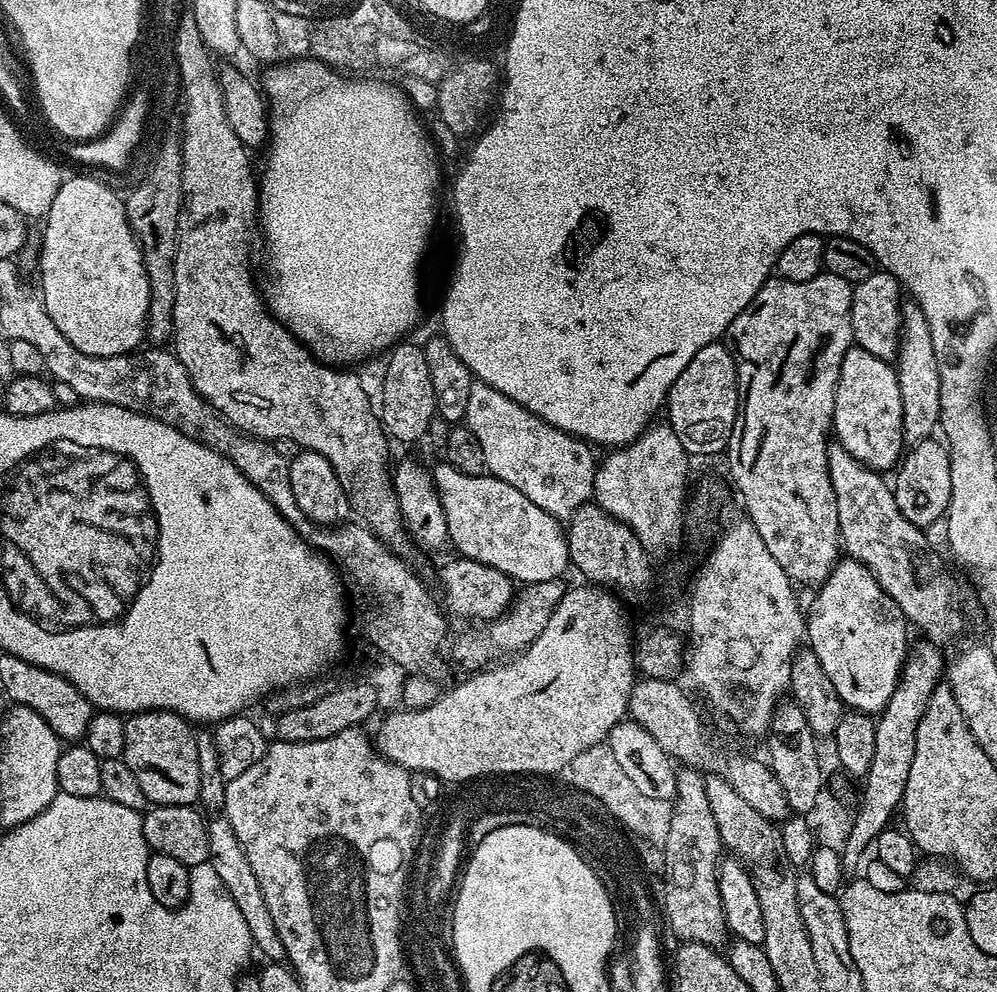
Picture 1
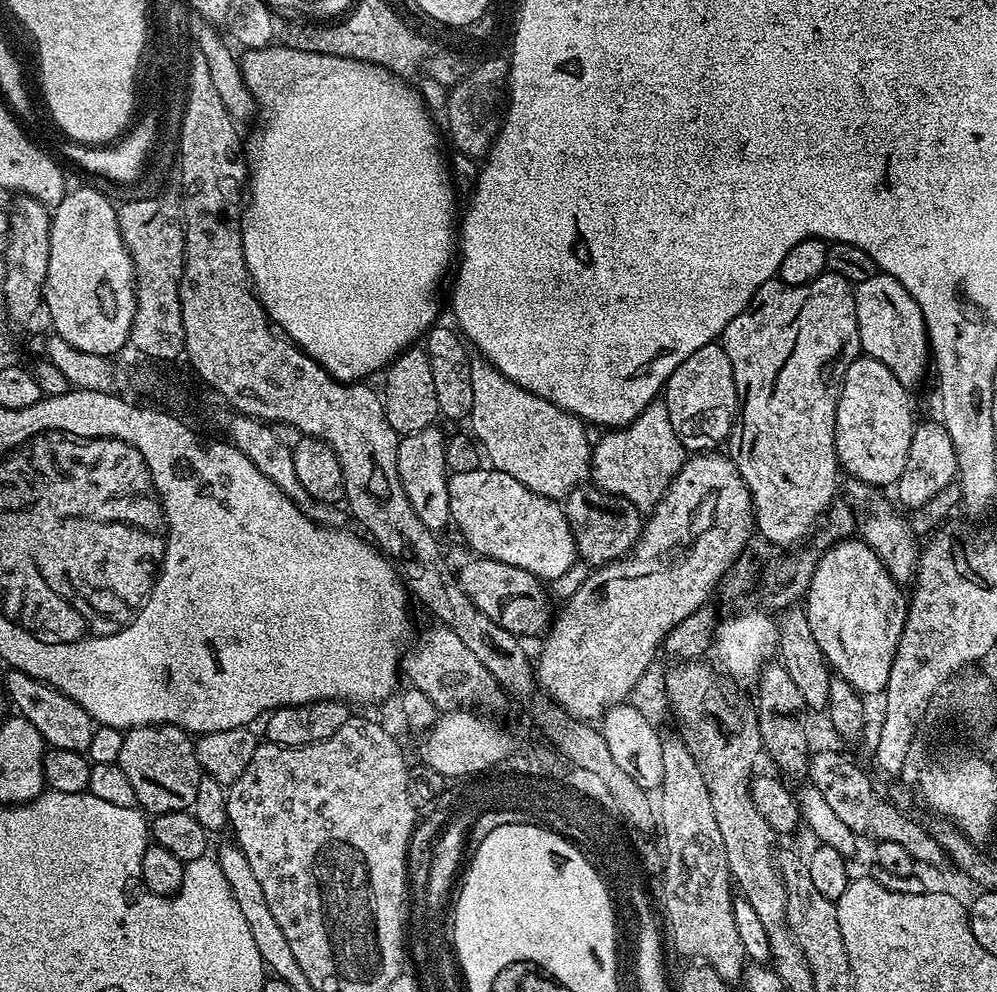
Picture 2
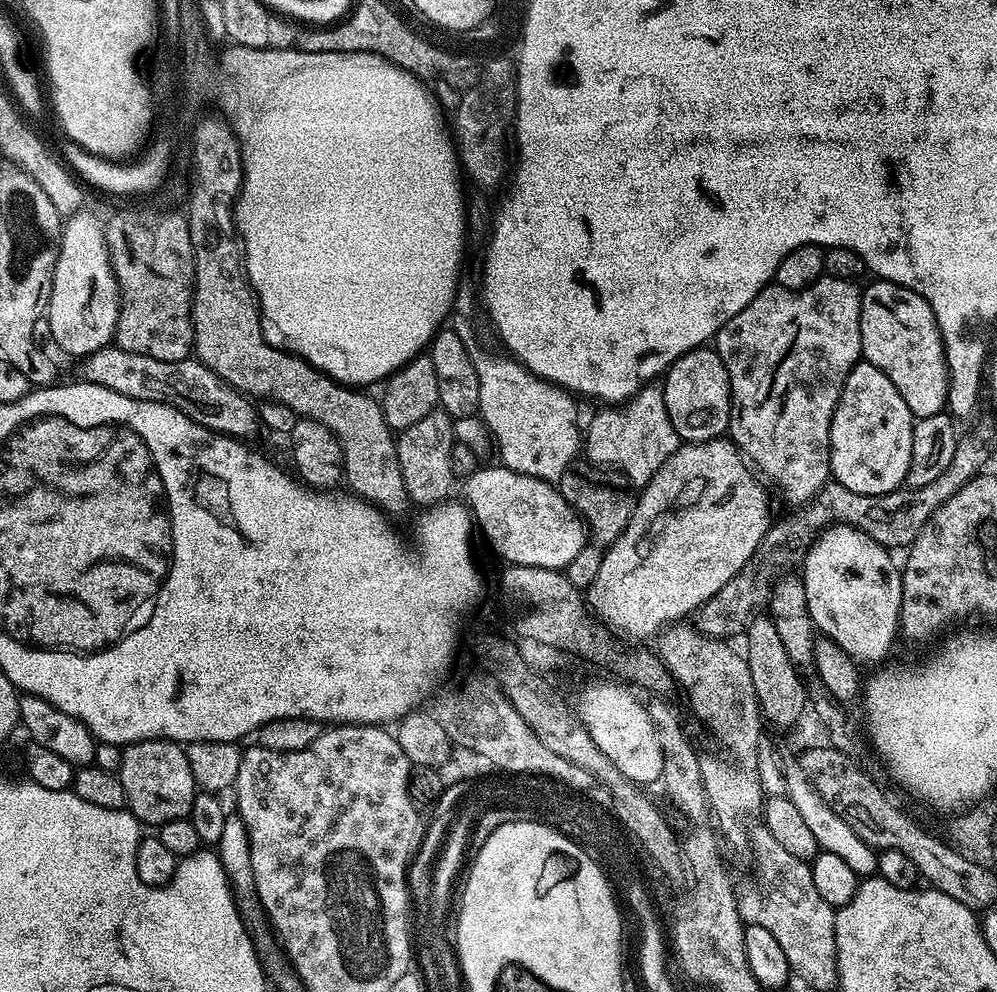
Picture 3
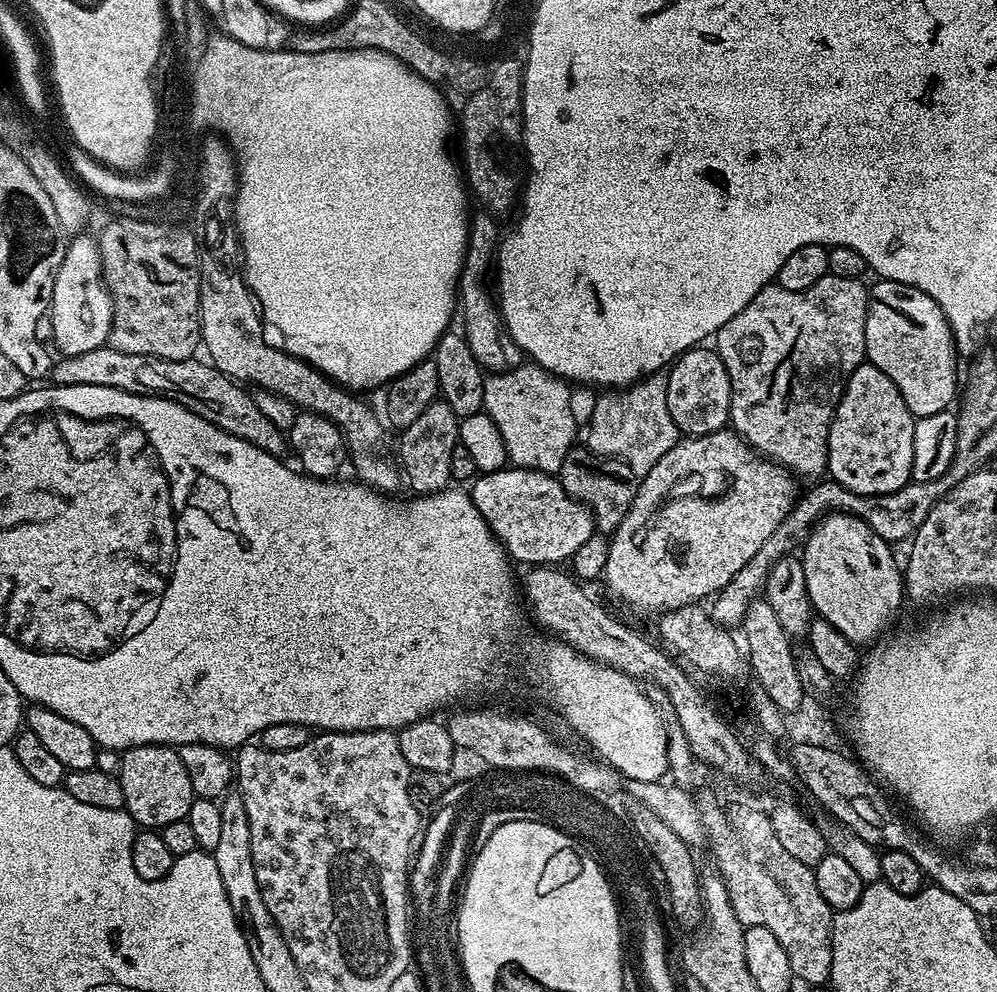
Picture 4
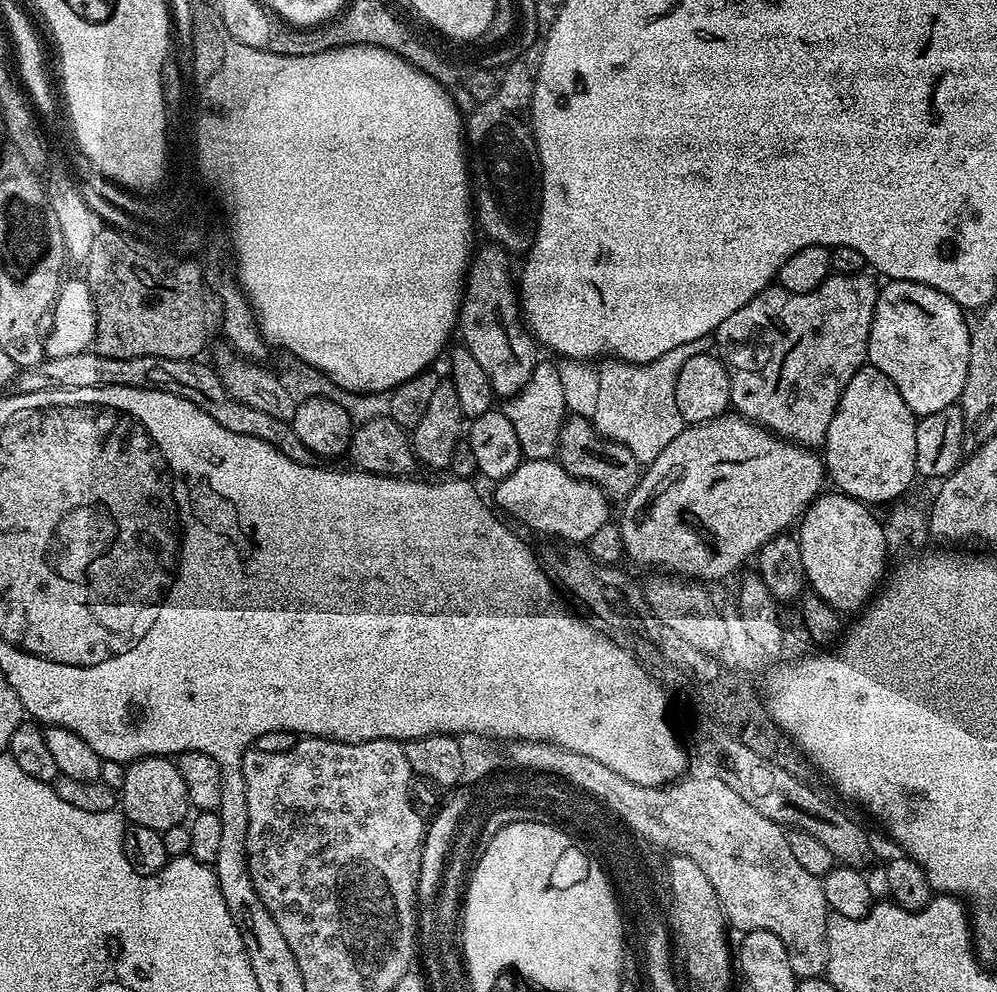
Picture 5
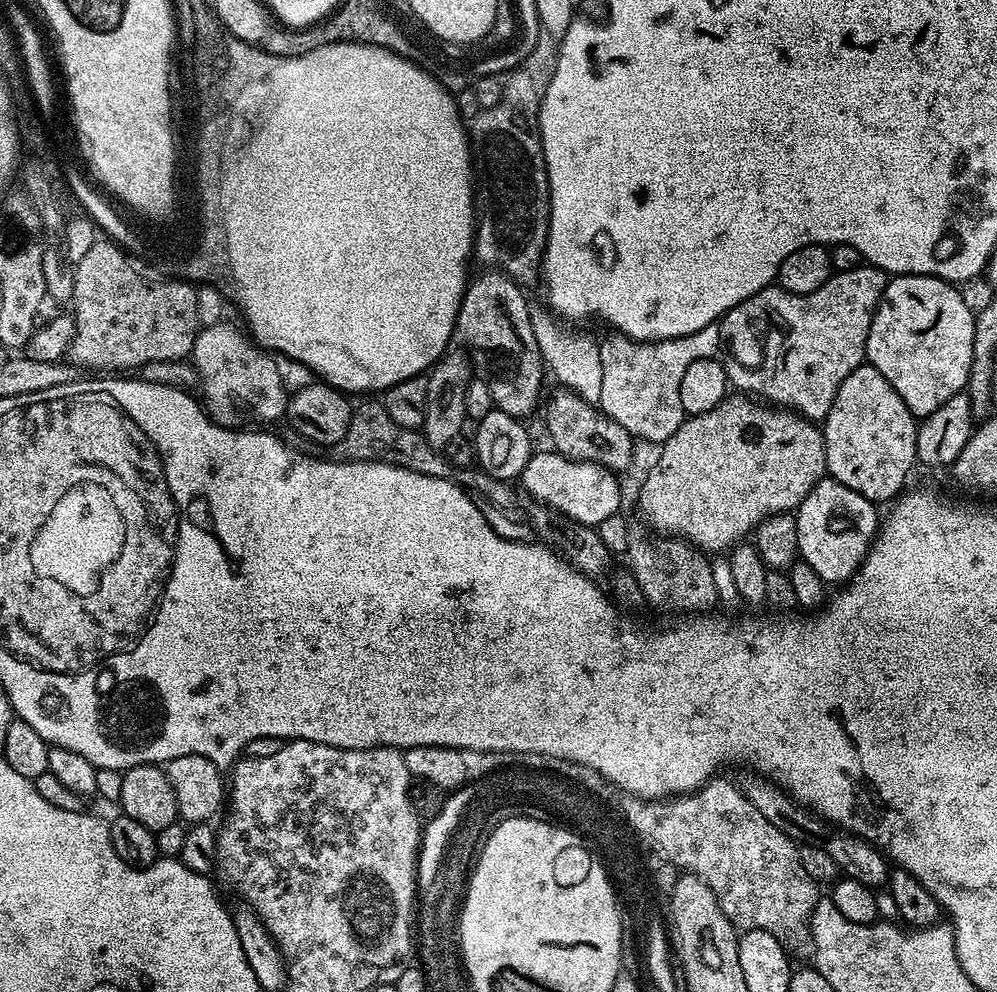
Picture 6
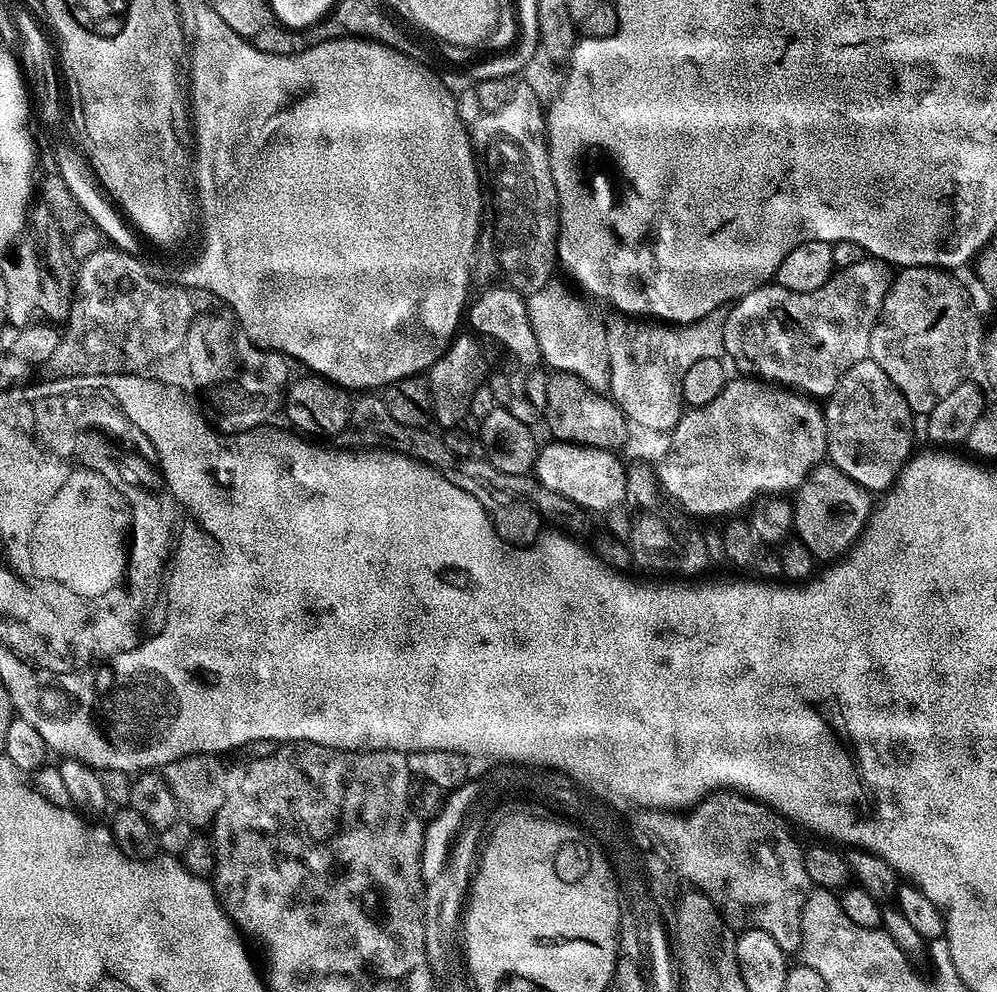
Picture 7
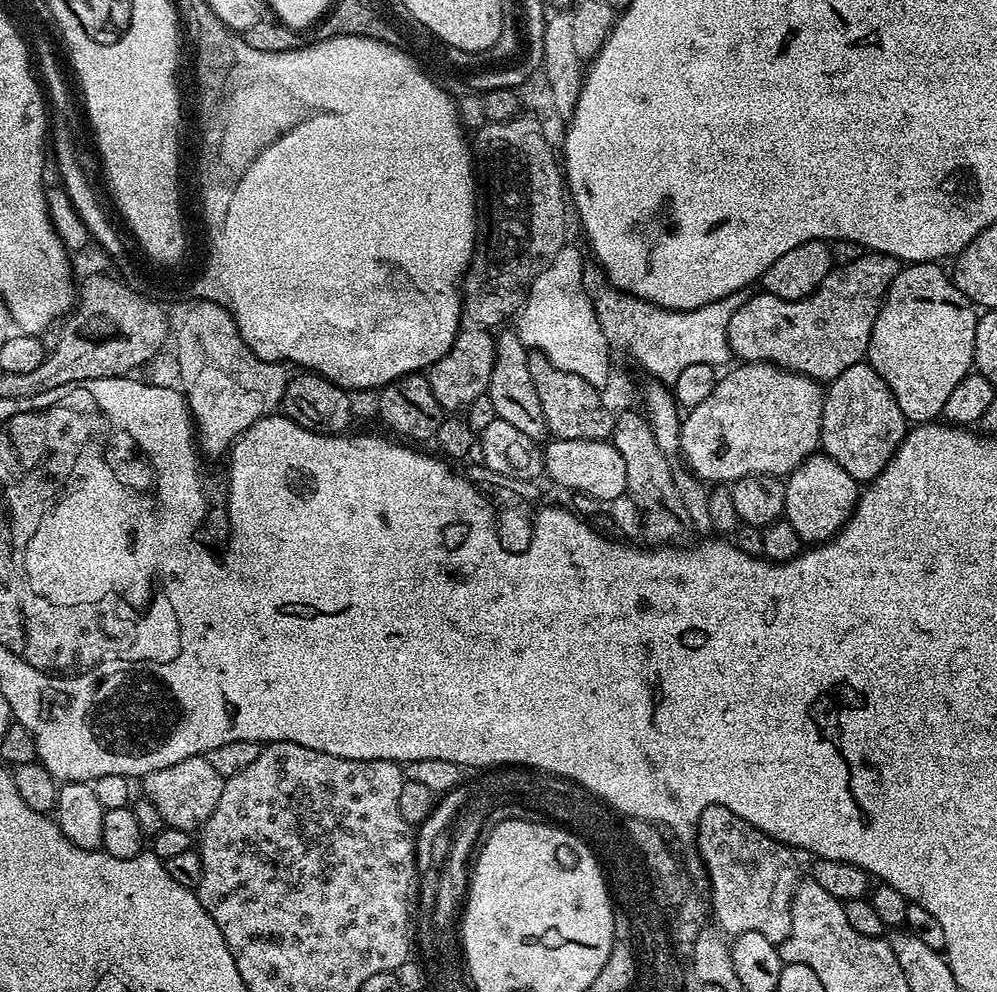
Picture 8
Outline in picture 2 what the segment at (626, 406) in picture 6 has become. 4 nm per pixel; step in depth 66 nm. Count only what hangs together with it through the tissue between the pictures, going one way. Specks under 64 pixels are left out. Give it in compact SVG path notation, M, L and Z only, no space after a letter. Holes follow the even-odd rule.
M663 399L653 400L634 422L605 431L603 435L592 448L591 483L603 492L630 501L642 514L651 513L686 459L686 449L678 434L674 434L674 426L670 426L670 414L666 414Z

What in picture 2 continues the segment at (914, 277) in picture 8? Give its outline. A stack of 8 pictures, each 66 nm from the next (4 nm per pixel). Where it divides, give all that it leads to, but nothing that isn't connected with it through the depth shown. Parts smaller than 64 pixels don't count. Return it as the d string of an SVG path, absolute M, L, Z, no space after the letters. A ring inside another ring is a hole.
M877 274L866 282L855 285L856 317L863 355L874 358L898 378L904 387L912 390L930 368L928 330L918 302L893 278Z

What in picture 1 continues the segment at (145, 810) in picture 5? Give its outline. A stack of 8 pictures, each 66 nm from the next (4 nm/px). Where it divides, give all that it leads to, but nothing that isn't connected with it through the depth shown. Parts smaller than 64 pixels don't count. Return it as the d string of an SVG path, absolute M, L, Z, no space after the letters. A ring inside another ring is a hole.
M138 712L129 715L125 719L126 726L126 746L124 747L123 760L126 766L130 766L130 771L134 773L134 779L137 780L138 786L142 786L142 794L146 794L149 805L155 806L158 804L165 804L166 806L178 806L179 804L195 805L200 799L200 771L198 770L198 746L196 745L196 732L193 725L184 717L178 715L176 712Z

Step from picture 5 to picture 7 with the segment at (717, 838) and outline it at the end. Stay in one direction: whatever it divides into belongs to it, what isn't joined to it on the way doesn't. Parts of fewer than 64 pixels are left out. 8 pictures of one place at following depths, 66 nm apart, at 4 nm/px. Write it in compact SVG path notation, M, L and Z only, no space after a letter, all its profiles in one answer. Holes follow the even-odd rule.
M721 790L704 797L699 804L683 814L661 815L664 817L660 820L660 828L668 832L668 848L672 851L670 860L675 871L711 900L728 925L736 930L766 930L766 934L770 934L770 938L782 946L785 954L792 954L800 947L800 919L804 899L813 887L806 874L804 848L787 832L789 829L783 823L777 822L767 811L754 807L749 799Z

